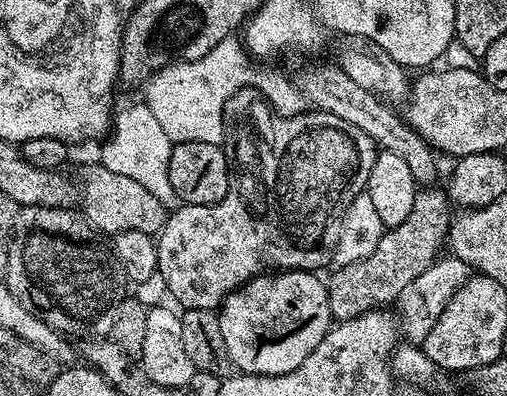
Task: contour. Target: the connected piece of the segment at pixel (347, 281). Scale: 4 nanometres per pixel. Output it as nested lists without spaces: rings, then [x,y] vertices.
[[[426,186],[416,194],[412,214],[400,222],[400,226],[389,229],[380,238],[380,243],[368,258],[360,258],[348,266],[337,269],[334,281],[329,281],[330,315],[335,321],[360,318],[369,312],[377,312],[393,305],[404,294],[407,286],[428,266],[439,259],[438,252],[447,243],[452,219],[452,201],[441,187]]]

